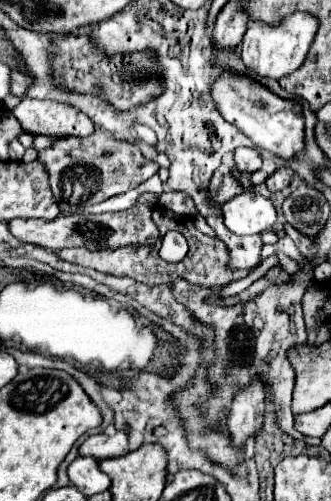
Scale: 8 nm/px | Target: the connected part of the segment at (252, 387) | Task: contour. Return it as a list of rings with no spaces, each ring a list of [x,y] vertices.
[[[250,381],[246,389],[240,389],[234,395],[230,407],[228,431],[234,447],[244,445],[250,435],[256,435],[260,431],[262,413],[264,413],[264,387],[260,381]]]

